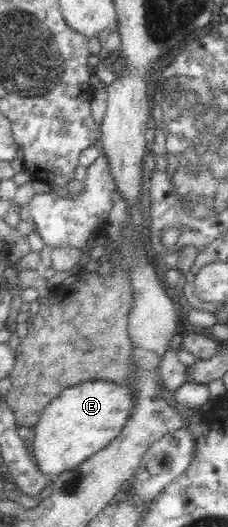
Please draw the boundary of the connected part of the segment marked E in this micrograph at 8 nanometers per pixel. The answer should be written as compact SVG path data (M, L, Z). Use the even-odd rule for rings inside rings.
M97 379L68 386L59 396L49 401L35 425L35 435L31 438L29 446L38 470L54 478L65 471L77 468L98 450L103 450L123 430L132 413L135 399L132 388L119 381Z

